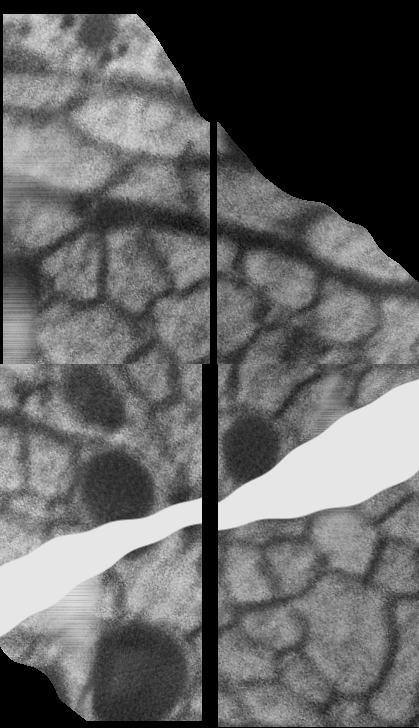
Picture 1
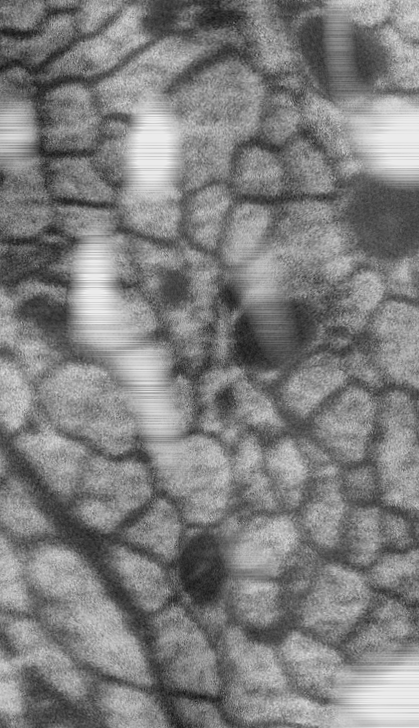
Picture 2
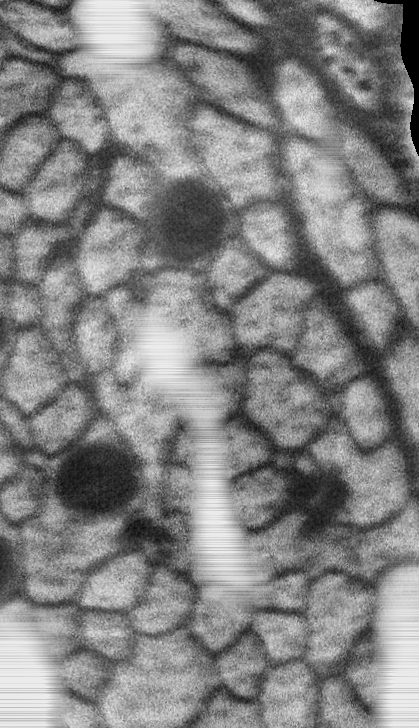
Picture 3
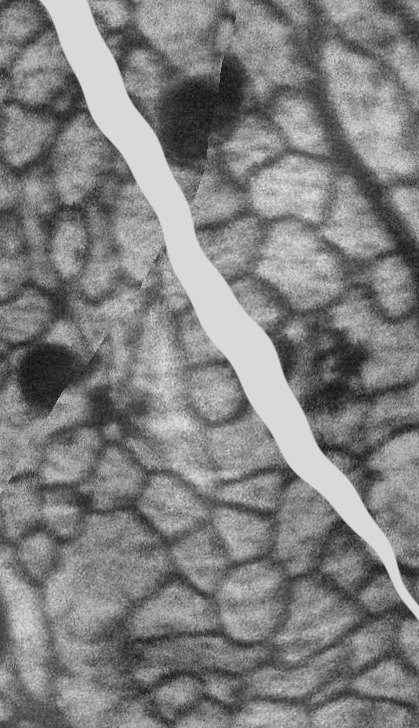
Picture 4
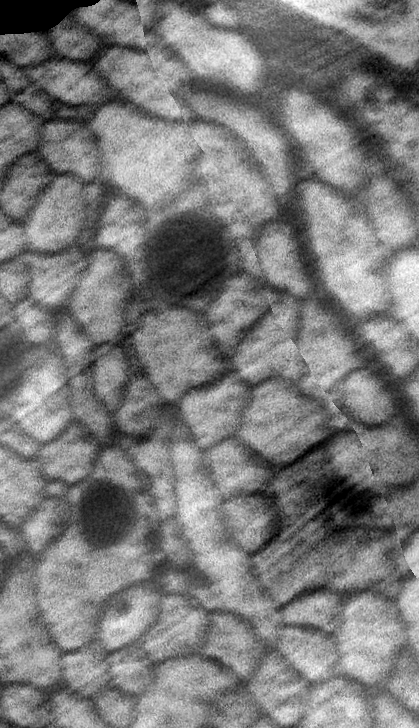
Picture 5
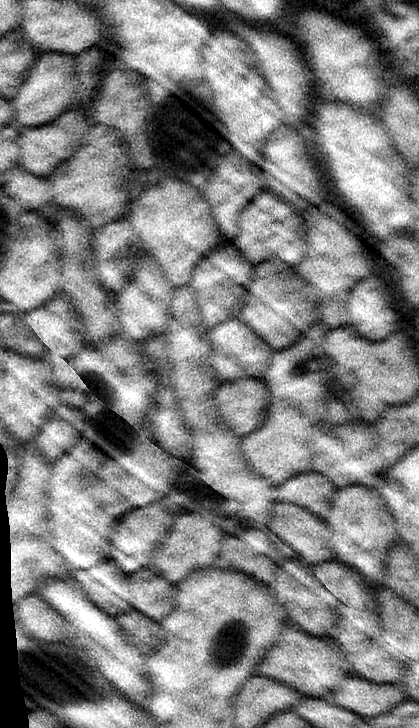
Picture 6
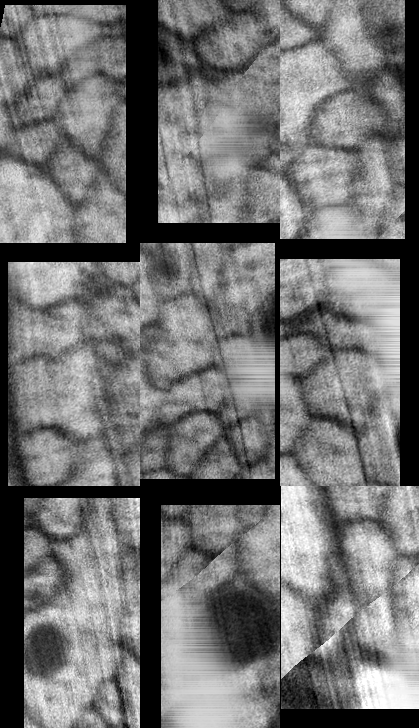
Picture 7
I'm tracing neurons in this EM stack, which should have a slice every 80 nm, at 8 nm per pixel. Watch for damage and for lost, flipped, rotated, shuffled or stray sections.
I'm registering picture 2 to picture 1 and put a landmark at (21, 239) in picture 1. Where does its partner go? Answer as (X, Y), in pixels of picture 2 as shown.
(174, 591)

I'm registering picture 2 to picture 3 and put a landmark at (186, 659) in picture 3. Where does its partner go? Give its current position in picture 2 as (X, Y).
(187, 154)

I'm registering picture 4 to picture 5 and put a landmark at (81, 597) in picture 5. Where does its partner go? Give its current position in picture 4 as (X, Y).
(11, 455)

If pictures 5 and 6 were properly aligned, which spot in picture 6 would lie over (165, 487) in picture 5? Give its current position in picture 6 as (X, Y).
(164, 375)

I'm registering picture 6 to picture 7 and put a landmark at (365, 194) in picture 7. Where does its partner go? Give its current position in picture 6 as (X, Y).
(190, 335)

